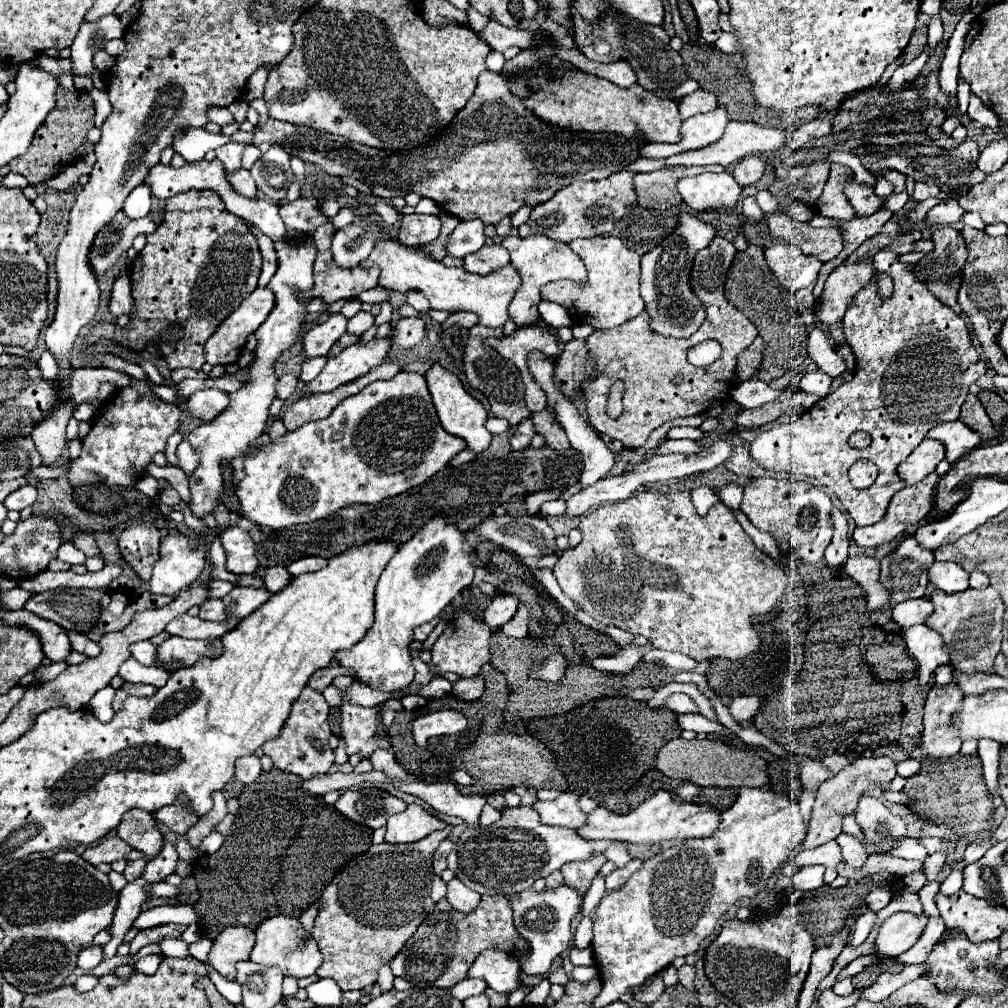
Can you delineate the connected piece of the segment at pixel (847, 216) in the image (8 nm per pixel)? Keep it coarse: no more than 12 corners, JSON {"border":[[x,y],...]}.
{"border":[[831,164],[814,210],[822,216],[852,220],[856,212],[844,196],[853,171]]}

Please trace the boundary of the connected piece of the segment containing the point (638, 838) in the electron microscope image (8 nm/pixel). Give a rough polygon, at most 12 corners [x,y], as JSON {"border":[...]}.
{"border":[[660,790],[628,814],[596,808],[582,838],[710,838],[720,814]]}

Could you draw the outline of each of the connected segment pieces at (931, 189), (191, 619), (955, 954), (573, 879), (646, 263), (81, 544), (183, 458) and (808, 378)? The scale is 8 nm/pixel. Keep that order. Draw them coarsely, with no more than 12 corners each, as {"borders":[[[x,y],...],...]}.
{"borders":[[[918,182],[914,188],[914,200],[938,196],[938,186]],[[186,614],[170,620],[166,632],[182,638],[220,638],[236,626],[204,622]],[[940,940],[928,962],[940,990],[992,994],[1004,972],[986,966],[998,940]],[[604,856],[568,862],[560,868],[566,884],[586,892]],[[688,212],[642,256],[650,328],[688,338],[706,318],[690,292],[694,254],[716,228]],[[76,530],[72,544],[86,556],[100,554],[92,534]],[[188,440],[178,444],[178,466],[192,472],[200,452]],[[820,370],[800,380],[800,390],[828,394],[832,378]]]}

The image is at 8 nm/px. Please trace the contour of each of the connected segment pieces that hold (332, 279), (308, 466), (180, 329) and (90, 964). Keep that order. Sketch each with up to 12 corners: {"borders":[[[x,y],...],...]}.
{"borders":[[[334,228],[314,234],[314,292],[326,304],[354,298],[378,282],[378,268],[338,268]],[[398,372],[246,456],[244,518],[376,504],[464,448]],[[214,190],[166,200],[132,262],[130,328],[200,370],[204,344],[256,288],[260,250]],[[88,946],[78,954],[78,968],[90,970],[102,962],[102,948]]]}

